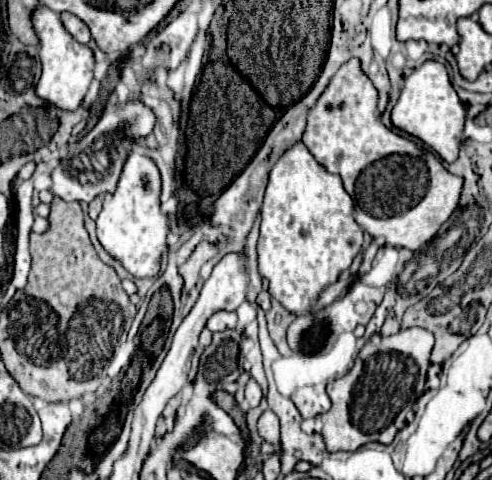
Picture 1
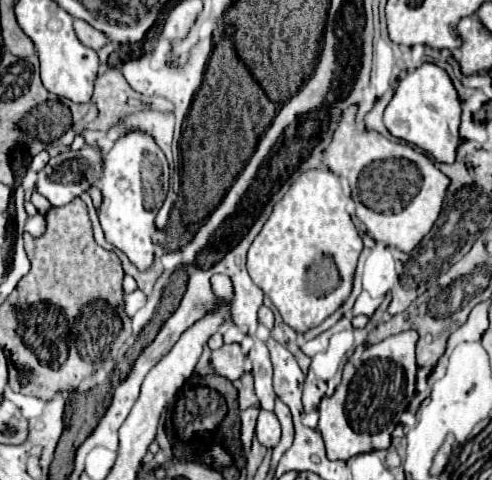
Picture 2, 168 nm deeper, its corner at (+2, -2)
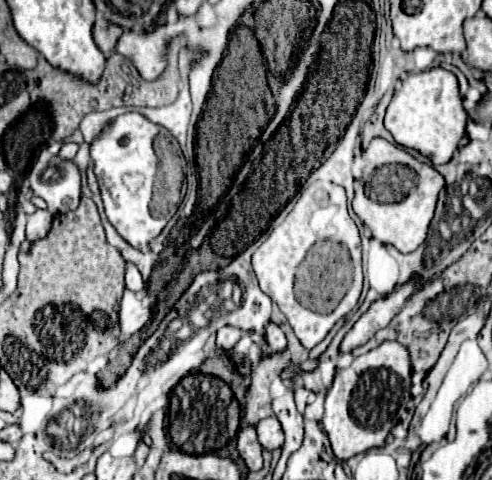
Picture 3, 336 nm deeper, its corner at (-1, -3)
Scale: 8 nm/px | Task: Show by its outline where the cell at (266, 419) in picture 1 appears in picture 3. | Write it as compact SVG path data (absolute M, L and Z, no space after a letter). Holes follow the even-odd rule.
M276 417L262 419L256 425L256 431L258 431L258 441L264 449L274 451L274 449L280 449L284 445L284 431L282 431L282 425Z

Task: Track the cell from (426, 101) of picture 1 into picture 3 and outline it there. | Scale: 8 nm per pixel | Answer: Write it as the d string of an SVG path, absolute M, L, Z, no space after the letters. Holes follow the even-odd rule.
M434 67L424 73L410 73L408 79L404 79L402 89L394 93L394 99L388 105L384 127L392 133L396 143L416 149L434 165L440 165L448 163L458 149L458 143L466 133L466 119L468 115L462 107L456 75L442 67Z

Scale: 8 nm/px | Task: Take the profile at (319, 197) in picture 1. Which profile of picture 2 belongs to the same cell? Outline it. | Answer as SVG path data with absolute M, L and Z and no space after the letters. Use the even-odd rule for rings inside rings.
M309 170L299 174L287 196L273 208L273 214L247 252L247 270L263 294L271 298L283 322L297 334L305 334L339 310L349 298L361 248L363 242L347 212L341 180L329 170ZM319 254L329 254L341 274L341 284L321 298L305 290L305 270Z

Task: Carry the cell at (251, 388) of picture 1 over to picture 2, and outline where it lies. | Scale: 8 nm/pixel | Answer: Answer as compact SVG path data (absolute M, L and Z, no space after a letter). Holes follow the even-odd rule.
M249 408L249 410L241 412L241 444L243 444L243 452L245 454L251 450L251 442L253 442L253 436L255 436L257 416L259 416L257 408Z

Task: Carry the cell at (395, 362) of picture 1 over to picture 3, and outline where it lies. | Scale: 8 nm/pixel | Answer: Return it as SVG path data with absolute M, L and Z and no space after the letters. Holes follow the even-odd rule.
M386 341L376 349L356 357L350 367L336 373L332 387L326 393L324 401L324 419L322 429L330 437L332 451L340 461L364 453L368 449L384 447L386 437L392 427L398 425L400 415L408 411L410 395L410 351L398 341Z

